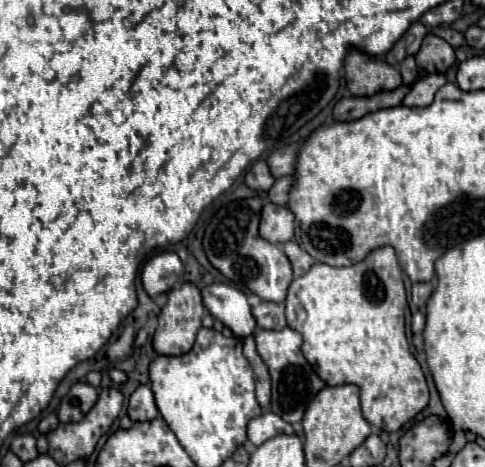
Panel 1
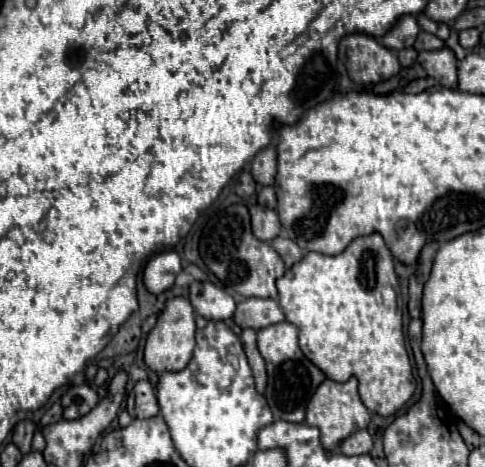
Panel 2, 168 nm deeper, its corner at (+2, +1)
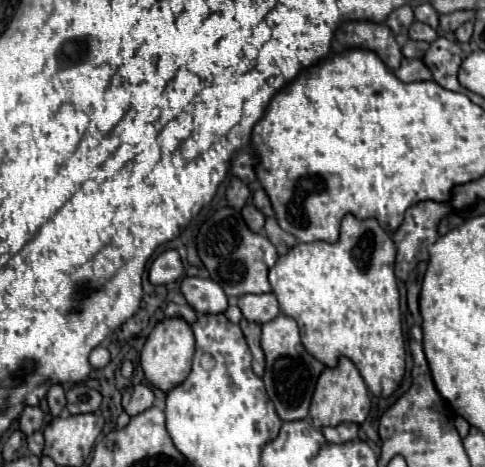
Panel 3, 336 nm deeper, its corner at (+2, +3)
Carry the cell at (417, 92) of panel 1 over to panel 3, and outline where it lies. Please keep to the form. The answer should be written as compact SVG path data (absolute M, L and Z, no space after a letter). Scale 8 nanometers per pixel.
M404 58L400 68L394 72L402 82L416 82L416 80L432 80L430 70L422 60L410 60Z

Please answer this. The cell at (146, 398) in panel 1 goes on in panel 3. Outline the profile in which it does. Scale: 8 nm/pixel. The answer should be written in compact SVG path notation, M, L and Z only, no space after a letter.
M136 384L130 386L124 394L122 394L122 408L126 410L128 416L136 416L144 410L148 410L154 404L154 392L150 386L146 384Z

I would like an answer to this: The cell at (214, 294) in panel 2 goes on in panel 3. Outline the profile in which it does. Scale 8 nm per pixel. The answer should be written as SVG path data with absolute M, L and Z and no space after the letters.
M182 278L180 292L186 298L186 302L198 312L198 314L220 314L228 306L228 298L224 290L206 278Z

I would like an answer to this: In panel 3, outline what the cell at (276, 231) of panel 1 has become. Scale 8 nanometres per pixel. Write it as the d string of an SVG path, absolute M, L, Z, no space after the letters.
M252 204L248 206L244 206L242 208L242 218L244 218L244 222L250 226L250 230L254 230L254 232L260 232L262 228L264 228L264 220L266 220L266 216L258 210L258 208L254 208Z

